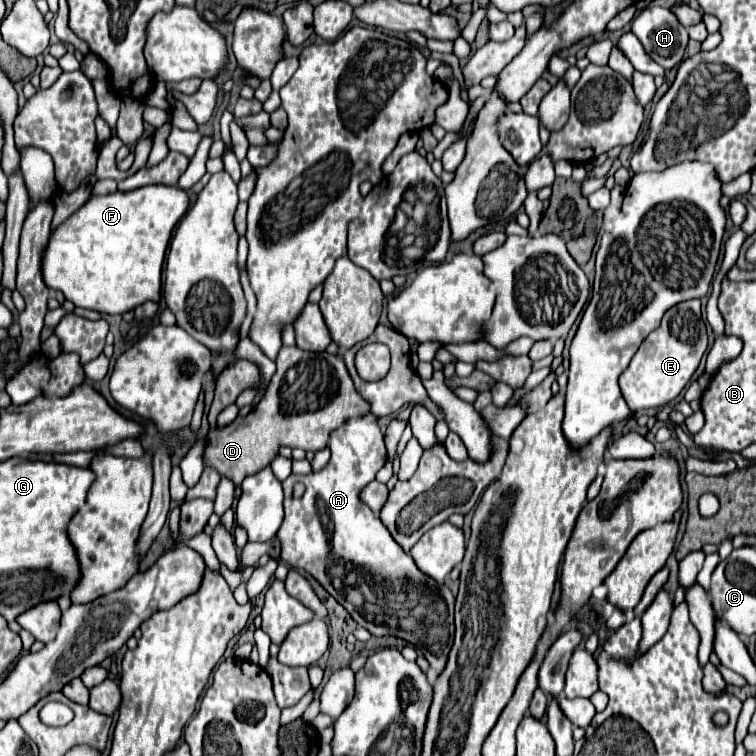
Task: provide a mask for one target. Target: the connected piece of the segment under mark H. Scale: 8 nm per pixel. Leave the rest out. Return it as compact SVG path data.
M644 8L634 16L632 32L642 42L646 54L664 70L670 70L682 62L688 44L688 32L668 8Z

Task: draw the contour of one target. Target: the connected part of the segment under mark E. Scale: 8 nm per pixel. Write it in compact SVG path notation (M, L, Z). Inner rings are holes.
M686 300L670 308L662 316L660 326L654 332L650 332L648 338L640 344L630 366L620 374L618 384L628 408L632 412L638 412L670 404L690 382L692 374L696 372L702 360L702 354L706 352L706 346L708 336L706 322L702 320L700 312L700 300Z

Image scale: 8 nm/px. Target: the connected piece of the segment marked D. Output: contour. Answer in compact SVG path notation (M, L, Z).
M282 346L276 358L276 374L262 402L244 418L236 418L226 428L212 428L208 434L204 464L214 466L222 476L234 480L236 486L248 474L256 474L272 462L280 446L292 446L318 452L326 448L332 430L350 418L370 412L366 402L354 388L352 378L340 356L328 352L304 352L296 346Z

